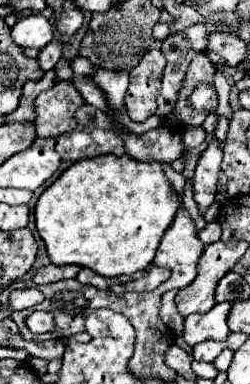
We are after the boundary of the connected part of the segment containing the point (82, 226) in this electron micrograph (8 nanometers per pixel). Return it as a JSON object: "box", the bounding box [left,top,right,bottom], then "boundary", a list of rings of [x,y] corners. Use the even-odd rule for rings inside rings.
{"box":[36,155,180,277],"boundary":[[[100,155],[72,163],[40,195],[36,229],[54,265],[80,265],[102,277],[132,275],[146,269],[180,207],[160,163],[140,163],[128,155]]]}

